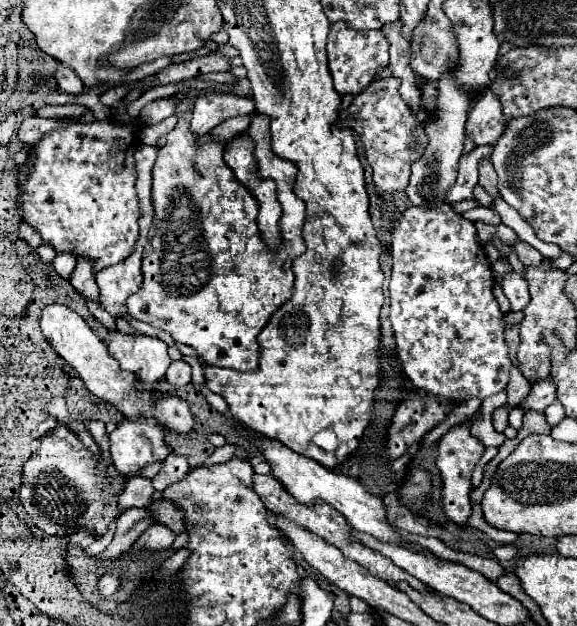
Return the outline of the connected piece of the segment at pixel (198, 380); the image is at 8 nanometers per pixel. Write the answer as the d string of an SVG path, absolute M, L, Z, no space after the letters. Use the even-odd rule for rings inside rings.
M187 355L183 357L183 361L191 365L191 371L193 371L193 385L195 385L195 387L205 385L205 377L203 377L203 369L201 369L199 361L197 361L195 357L187 357Z

